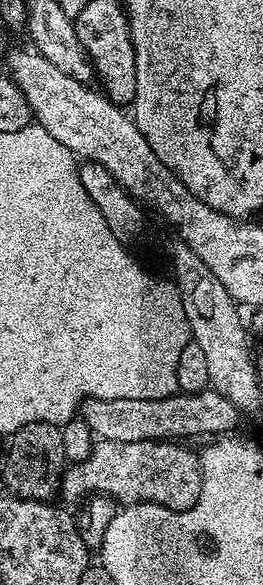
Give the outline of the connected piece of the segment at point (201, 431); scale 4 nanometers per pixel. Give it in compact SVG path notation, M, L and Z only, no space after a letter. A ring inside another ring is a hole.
M212 388L205 390L197 390L195 394L188 394L185 392L179 392L177 394L168 395L164 399L156 400L104 400L103 398L87 398L80 407L80 418L86 421L86 426L94 434L99 434L99 439L107 442L157 442L159 440L190 440L186 438L202 438L205 434L214 434L210 436L226 436L229 435L230 429L240 421L240 415L237 409L224 397L220 392L216 392Z

